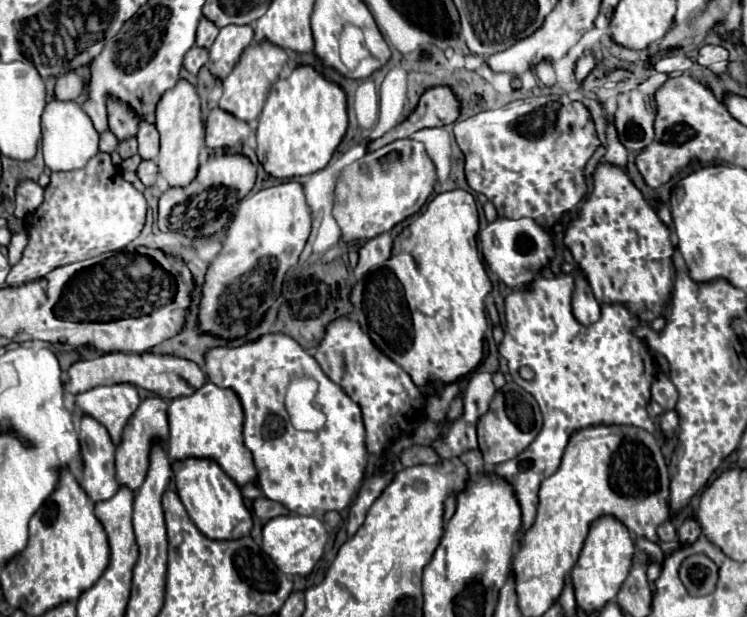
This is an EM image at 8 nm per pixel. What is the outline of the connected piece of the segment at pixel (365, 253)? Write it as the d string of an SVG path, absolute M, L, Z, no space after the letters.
M388 232L364 242L358 250L360 260L358 260L358 266L356 266L354 274L360 278L362 274L366 274L370 270L384 267L386 260L392 254L392 244L394 244L394 238Z

